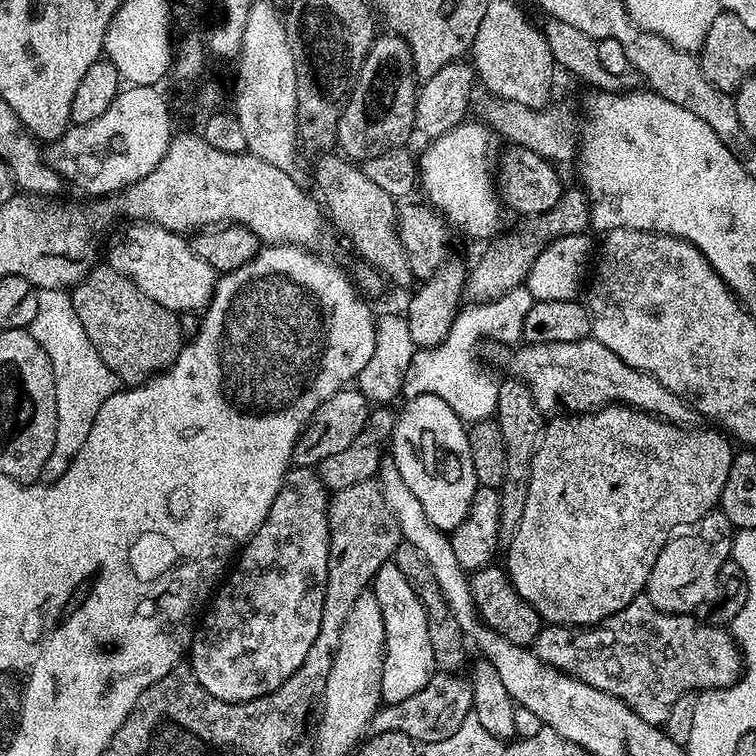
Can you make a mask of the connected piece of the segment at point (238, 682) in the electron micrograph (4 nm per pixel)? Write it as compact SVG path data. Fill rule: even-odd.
M315 467L289 468L284 487L274 498L274 506L270 506L268 519L240 549L234 567L217 587L195 629L190 649L192 673L214 698L227 704L248 704L268 697L306 662L306 654L310 654L310 646L314 646L322 626L322 604L326 598L329 499L330 492Z

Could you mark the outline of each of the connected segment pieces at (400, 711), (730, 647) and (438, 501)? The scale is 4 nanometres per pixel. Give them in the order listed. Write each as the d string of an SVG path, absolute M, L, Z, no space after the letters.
M437 671L430 682L418 690L418 694L410 694L410 698L397 704L384 704L372 719L371 731L404 732L410 739L424 746L450 738L450 734L454 734L454 730L458 730L458 726L469 719L472 708L472 686L462 677L455 672Z
M647 594L635 596L616 616L599 626L581 631L568 640L569 631L560 626L544 626L534 641L534 653L543 664L556 668L622 701L646 723L663 726L670 718L670 706L687 692L728 688L742 675L742 657L735 640L723 627L696 624L692 614L659 612Z
M434 394L415 397L403 405L404 414L396 419L390 443L390 458L396 463L402 482L414 490L426 518L441 534L455 533L468 517L478 487L474 458L470 458L468 428L440 398Z

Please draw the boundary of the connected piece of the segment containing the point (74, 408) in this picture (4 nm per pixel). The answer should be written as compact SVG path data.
M42 288L38 291L38 314L34 314L31 334L46 350L46 358L50 358L50 366L54 370L56 383L56 401L58 402L58 426L54 450L50 450L50 458L46 458L46 466L42 473L45 481L57 480L72 464L72 460L82 450L82 442L90 438L90 426L94 426L94 418L98 418L98 410L102 410L102 402L118 391L118 378L102 362L102 358L86 338L86 330L82 330L82 322L74 314L72 297L62 288Z

